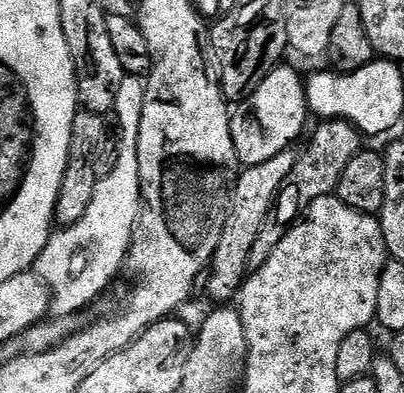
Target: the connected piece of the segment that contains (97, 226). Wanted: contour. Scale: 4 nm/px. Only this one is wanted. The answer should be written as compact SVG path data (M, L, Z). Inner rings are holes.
M125 76L117 92L113 118L119 121L119 150L114 151L113 172L95 185L93 201L85 216L71 226L56 229L33 267L51 292L50 313L54 317L79 314L124 269L131 237L141 209L141 164L137 164L137 136L147 87L139 76Z

